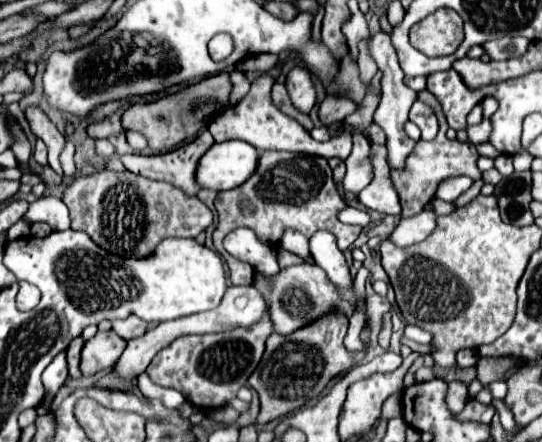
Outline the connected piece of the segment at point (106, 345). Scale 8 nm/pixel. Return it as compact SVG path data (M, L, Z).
M98 331L82 347L82 361L80 361L82 373L92 375L96 371L114 365L120 359L124 347L126 341L118 337L114 331Z

